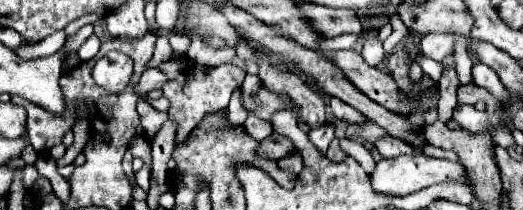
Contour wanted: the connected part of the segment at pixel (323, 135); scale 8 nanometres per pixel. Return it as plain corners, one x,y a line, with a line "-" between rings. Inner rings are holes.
324,123
324,125
316,127
316,129
310,129
310,133
308,133
308,139
312,141
312,145
320,153
326,153
332,137
334,137
334,125
332,123

